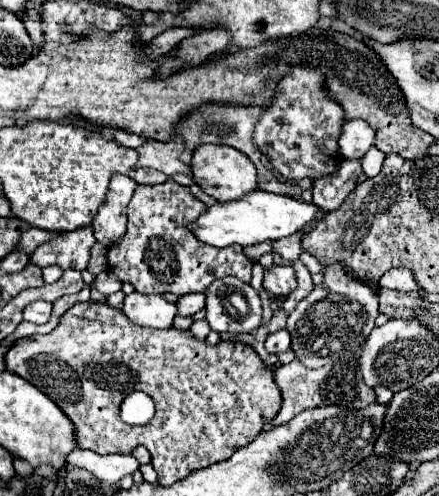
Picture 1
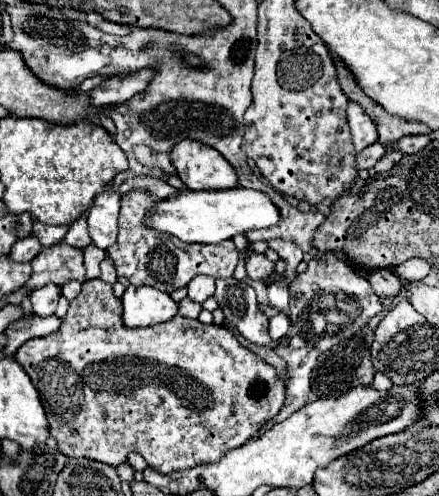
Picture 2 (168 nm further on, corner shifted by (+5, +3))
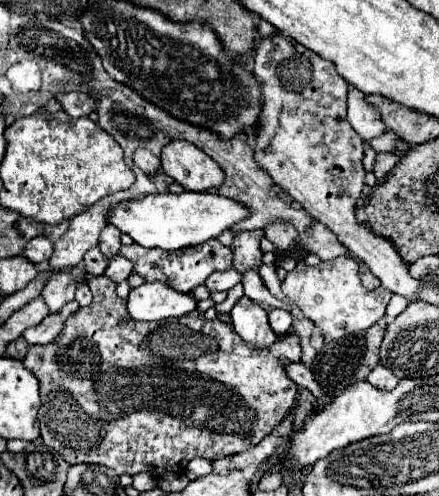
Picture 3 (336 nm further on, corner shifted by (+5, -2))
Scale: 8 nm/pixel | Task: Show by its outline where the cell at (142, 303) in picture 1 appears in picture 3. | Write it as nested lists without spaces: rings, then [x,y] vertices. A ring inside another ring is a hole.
[[[144,283],[128,295],[128,313],[136,321],[162,321],[194,311],[198,301],[166,283]]]

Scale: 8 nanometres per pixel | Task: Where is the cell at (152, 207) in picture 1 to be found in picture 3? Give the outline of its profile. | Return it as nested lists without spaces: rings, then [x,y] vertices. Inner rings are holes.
[[[208,239],[198,247],[186,247],[186,251],[150,251],[134,243],[130,247],[122,247],[120,255],[130,259],[136,265],[134,273],[140,273],[146,281],[162,281],[182,293],[190,293],[194,287],[202,285],[214,271],[226,271],[232,267],[232,255],[218,239]]]

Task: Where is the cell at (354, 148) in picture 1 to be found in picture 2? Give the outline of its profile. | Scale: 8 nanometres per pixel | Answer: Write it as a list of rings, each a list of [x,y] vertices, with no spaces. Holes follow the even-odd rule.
[[[354,102],[348,104],[348,126],[350,126],[350,132],[352,132],[352,144],[354,144],[356,152],[364,150],[366,146],[370,146],[378,140],[378,132],[376,132],[374,122]]]

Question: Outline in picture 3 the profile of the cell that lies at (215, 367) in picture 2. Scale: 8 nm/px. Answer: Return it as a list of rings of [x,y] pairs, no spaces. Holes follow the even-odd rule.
[[[106,275],[90,277],[88,287],[94,295],[92,303],[86,307],[80,307],[74,315],[70,315],[64,323],[64,329],[60,335],[48,343],[48,345],[30,345],[30,351],[24,359],[24,365],[38,377],[40,381],[40,395],[42,395],[42,407],[40,407],[40,427],[42,427],[42,441],[48,447],[54,447],[66,463],[98,463],[112,467],[118,475],[136,475],[136,473],[150,473],[154,479],[164,475],[166,471],[184,473],[188,461],[196,457],[204,459],[218,459],[226,455],[234,455],[240,451],[248,451],[250,447],[256,447],[276,425],[284,421],[284,417],[294,409],[298,385],[286,375],[286,365],[300,361],[300,337],[296,333],[286,333],[276,339],[272,347],[252,347],[246,345],[246,341],[232,329],[232,325],[220,321],[218,317],[208,321],[202,311],[192,311],[190,315],[182,315],[178,319],[166,319],[158,323],[144,323],[144,321],[132,321],[126,309],[126,299],[120,299],[116,295],[116,283],[106,279]]]

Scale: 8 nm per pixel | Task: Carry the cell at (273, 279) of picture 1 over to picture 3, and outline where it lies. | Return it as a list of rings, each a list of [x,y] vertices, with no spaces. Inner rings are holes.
[[[260,229],[254,231],[242,231],[234,233],[234,241],[230,245],[230,251],[234,255],[234,269],[240,273],[246,273],[254,267],[260,267],[260,241],[264,239],[264,233]]]

